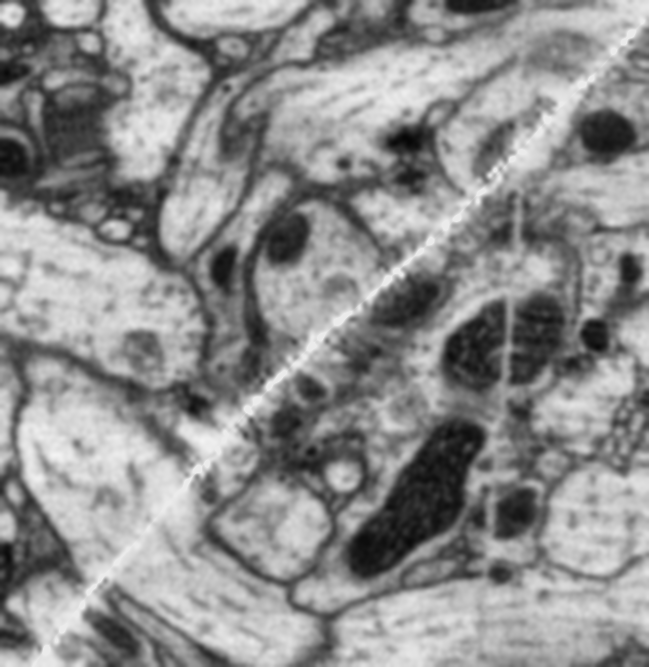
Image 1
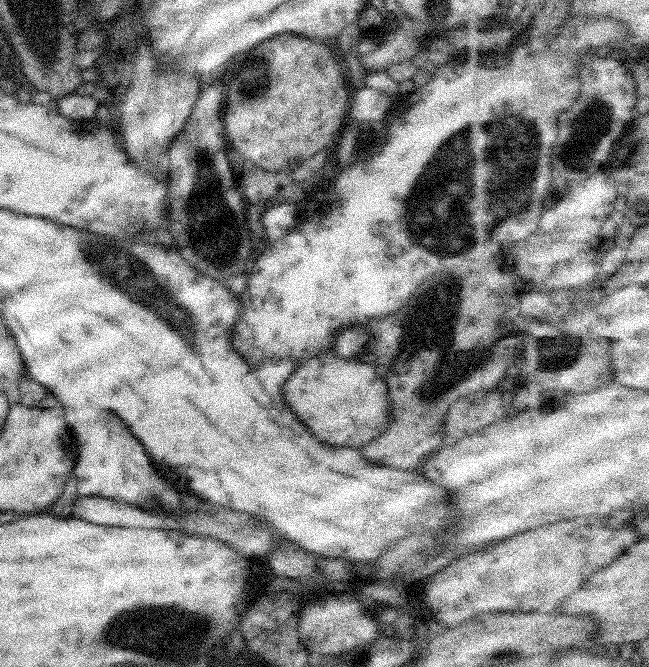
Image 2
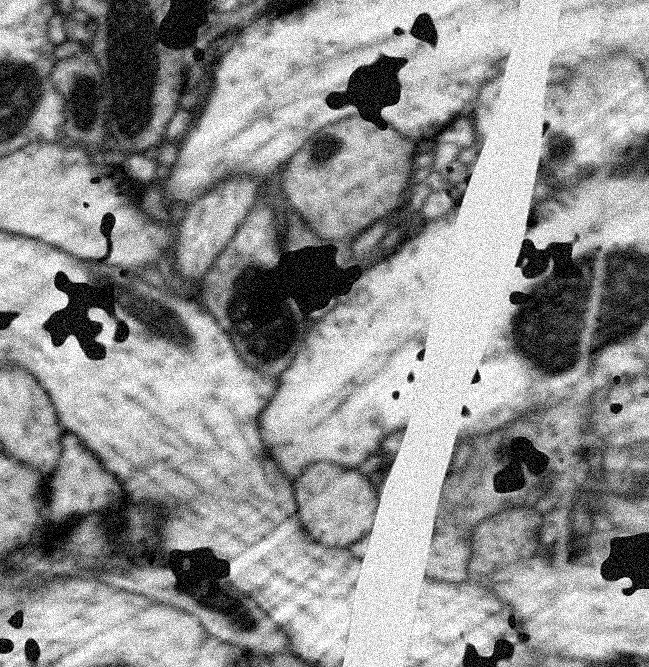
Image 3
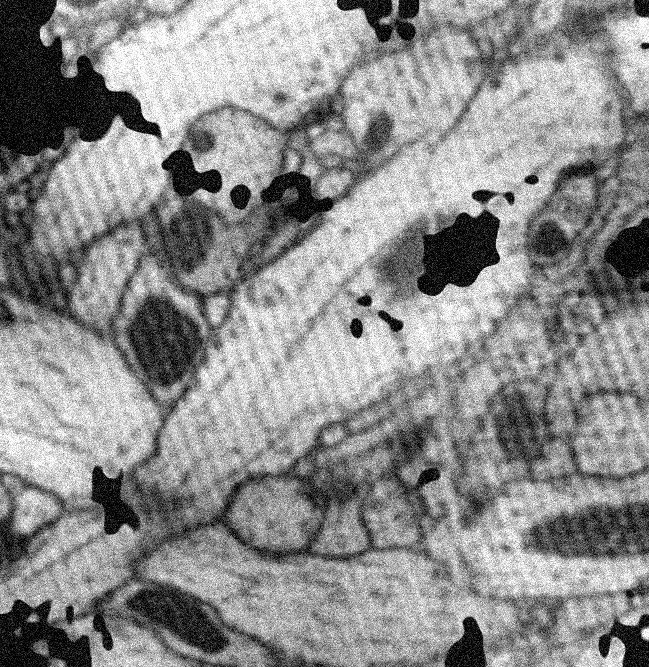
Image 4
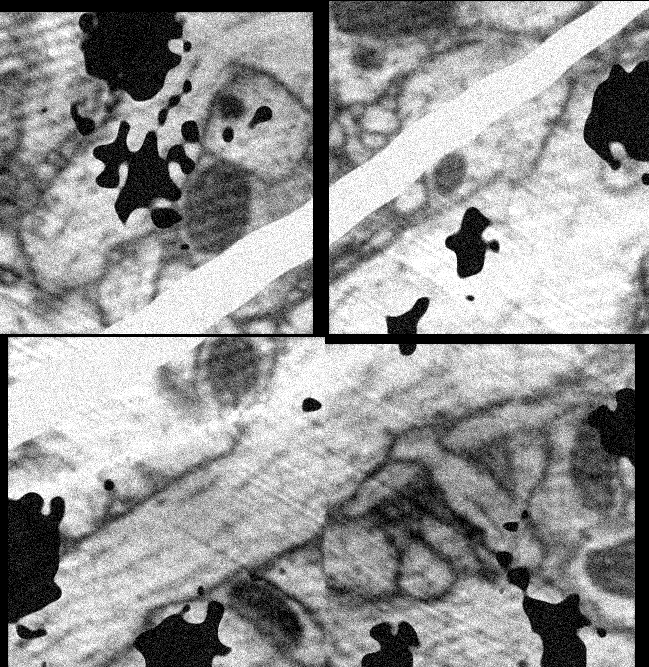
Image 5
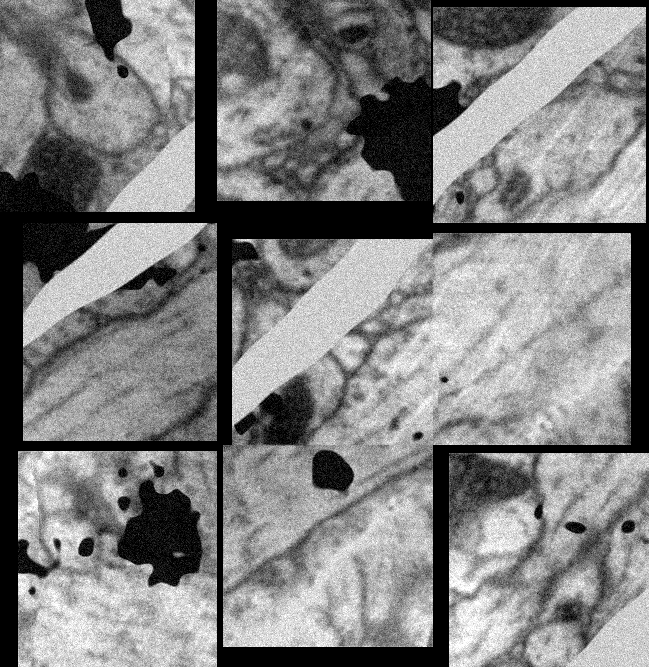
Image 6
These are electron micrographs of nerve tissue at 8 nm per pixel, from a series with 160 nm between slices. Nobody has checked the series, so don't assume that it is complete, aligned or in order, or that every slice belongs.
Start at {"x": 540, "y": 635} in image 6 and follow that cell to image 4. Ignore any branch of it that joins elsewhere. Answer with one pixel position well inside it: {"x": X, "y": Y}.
{"x": 32, "y": 510}

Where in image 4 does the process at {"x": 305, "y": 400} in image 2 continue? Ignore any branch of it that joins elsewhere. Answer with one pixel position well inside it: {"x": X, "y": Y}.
{"x": 274, "y": 515}

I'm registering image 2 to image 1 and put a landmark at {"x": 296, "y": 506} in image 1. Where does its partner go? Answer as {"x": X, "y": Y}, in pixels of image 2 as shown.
{"x": 337, "y": 366}

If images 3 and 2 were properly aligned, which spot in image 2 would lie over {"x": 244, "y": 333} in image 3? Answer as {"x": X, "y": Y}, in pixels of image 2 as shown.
{"x": 193, "y": 260}

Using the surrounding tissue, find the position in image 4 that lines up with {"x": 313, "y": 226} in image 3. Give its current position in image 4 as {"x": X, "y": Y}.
{"x": 209, "y": 231}

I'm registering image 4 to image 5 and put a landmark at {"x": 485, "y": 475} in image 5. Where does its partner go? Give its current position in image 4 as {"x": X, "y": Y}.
{"x": 414, "y": 451}

